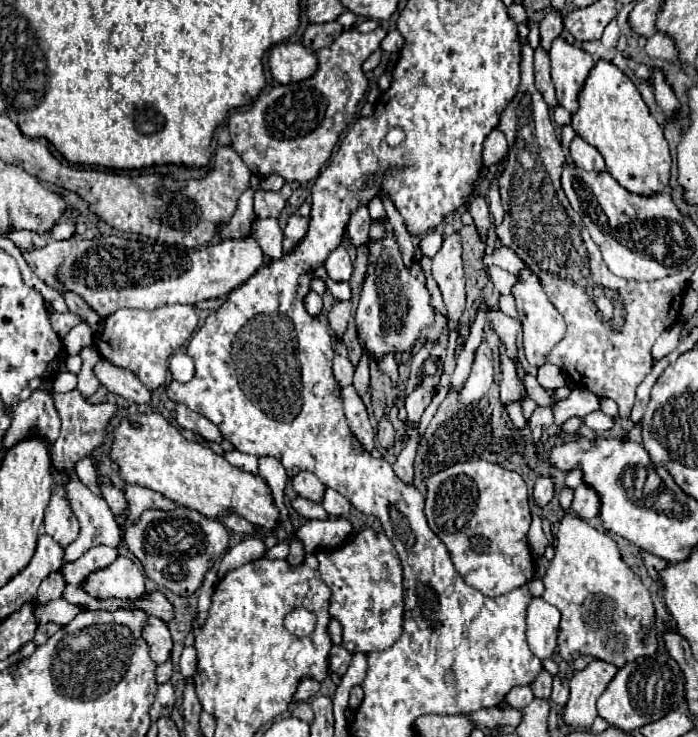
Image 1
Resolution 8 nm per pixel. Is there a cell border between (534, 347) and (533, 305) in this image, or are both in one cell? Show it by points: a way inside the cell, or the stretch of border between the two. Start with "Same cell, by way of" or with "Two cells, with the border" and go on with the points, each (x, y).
Same cell, by way of (530, 326)

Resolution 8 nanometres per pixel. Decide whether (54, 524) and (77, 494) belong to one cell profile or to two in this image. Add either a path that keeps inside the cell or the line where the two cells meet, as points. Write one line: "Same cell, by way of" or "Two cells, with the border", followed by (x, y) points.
Two cells, with the border (64, 548), (67, 548), (73, 541), (76, 541), (80, 533), (79, 522), (71, 511), (69, 502), (66, 500), (65, 472)

